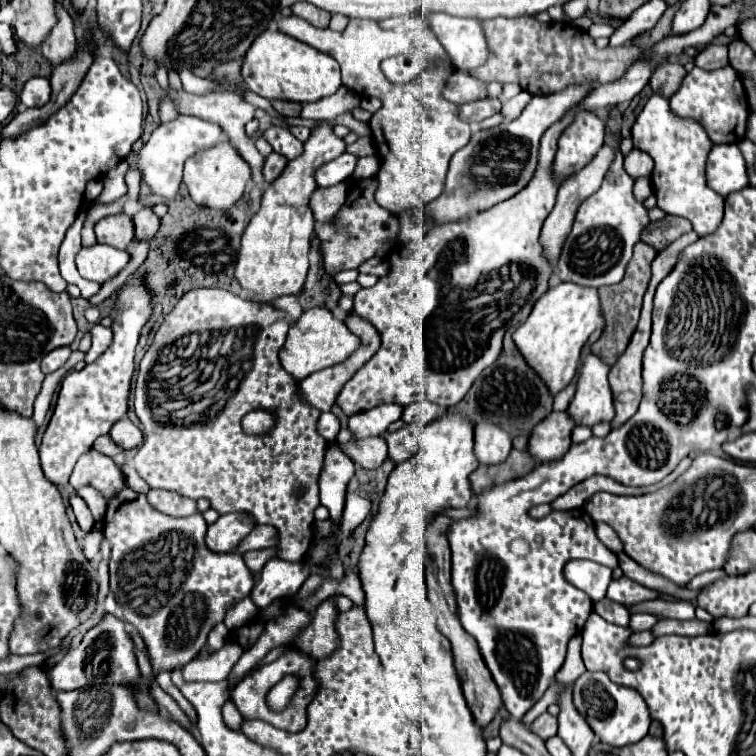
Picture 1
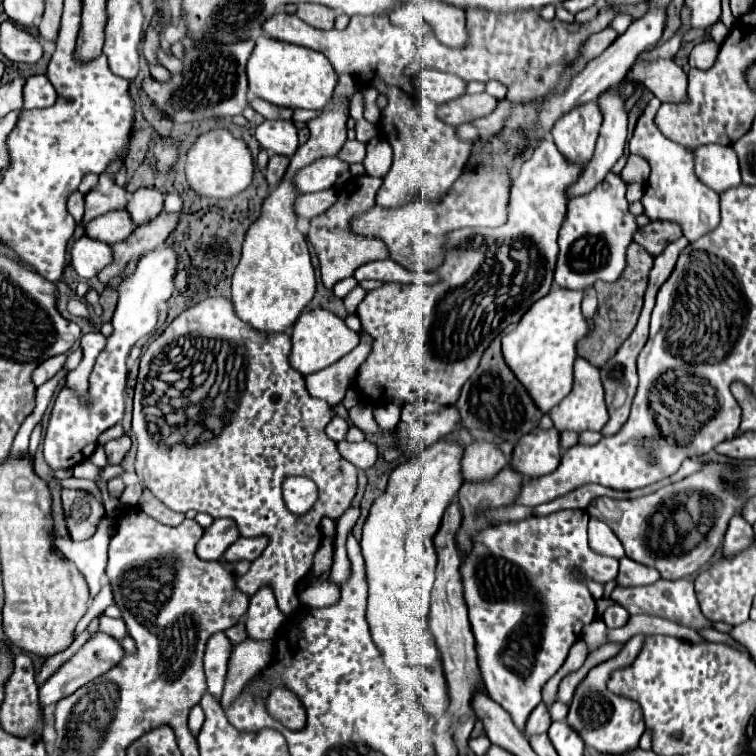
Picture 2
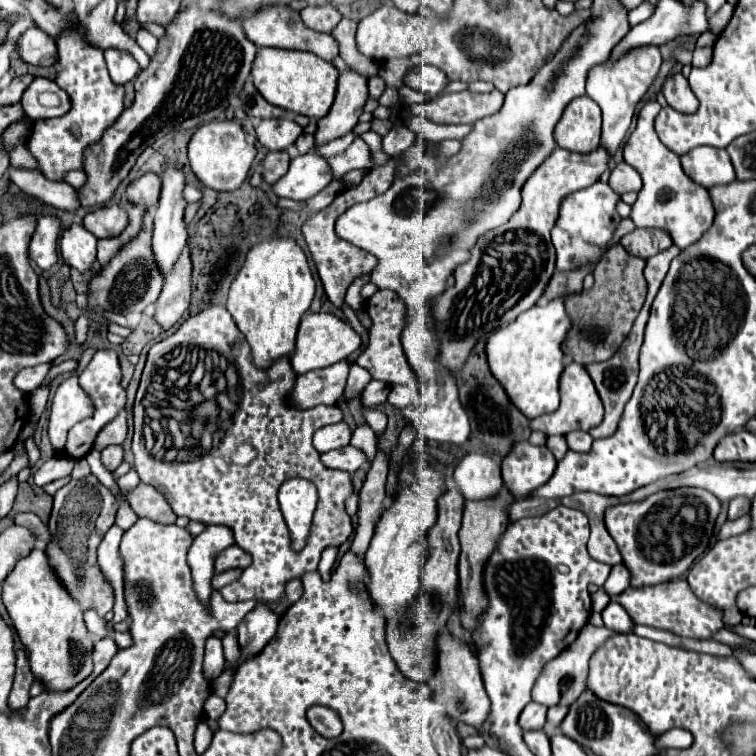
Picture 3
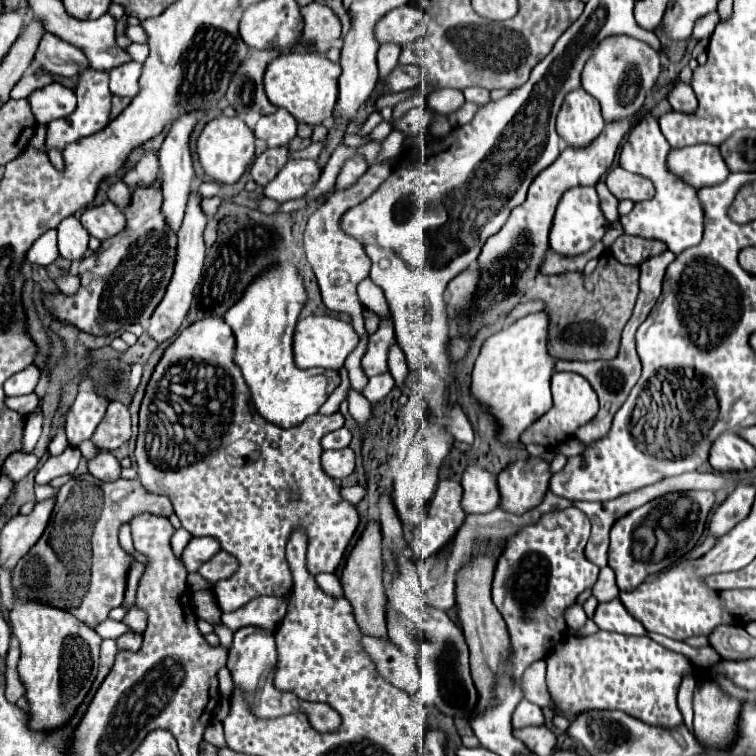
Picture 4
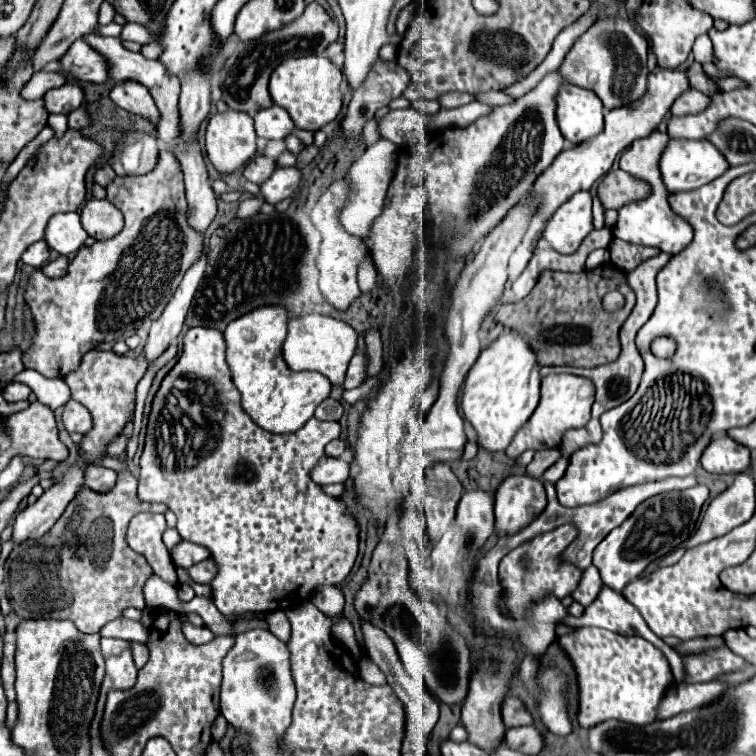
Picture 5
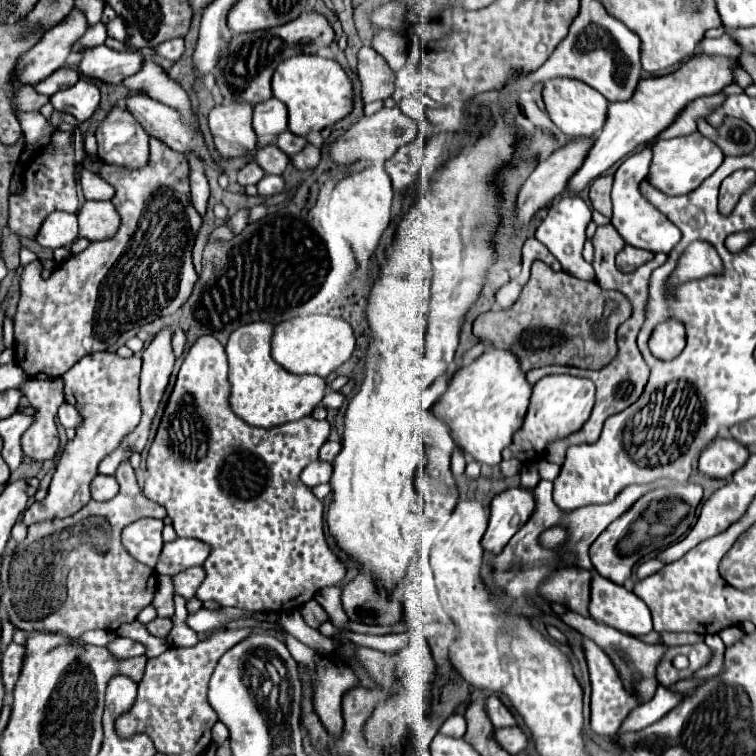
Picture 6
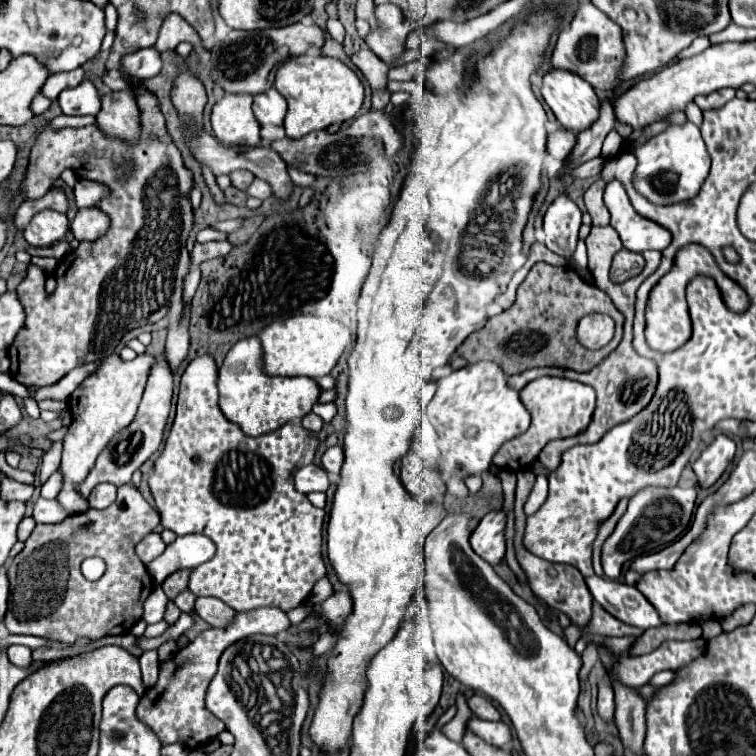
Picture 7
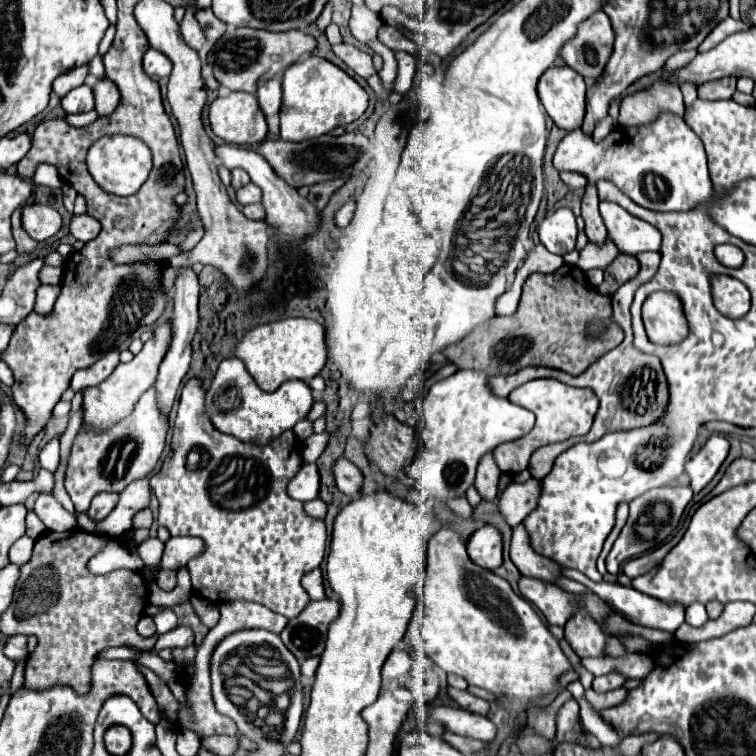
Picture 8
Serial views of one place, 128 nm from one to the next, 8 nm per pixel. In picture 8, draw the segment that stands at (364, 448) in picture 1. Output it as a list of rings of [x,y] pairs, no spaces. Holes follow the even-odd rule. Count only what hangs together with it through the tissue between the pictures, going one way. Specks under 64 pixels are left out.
[[[304,464],[298,474],[288,482],[288,496],[300,502],[314,500],[318,496],[320,488],[320,476],[316,464]]]

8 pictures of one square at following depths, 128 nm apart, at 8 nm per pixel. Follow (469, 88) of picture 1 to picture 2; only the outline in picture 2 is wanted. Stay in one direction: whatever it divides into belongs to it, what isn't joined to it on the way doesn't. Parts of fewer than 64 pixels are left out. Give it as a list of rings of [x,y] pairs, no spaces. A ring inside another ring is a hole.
[[[422,68],[420,74],[416,76],[416,86],[428,100],[432,100],[436,104],[444,104],[448,100],[462,96],[466,82],[448,72]]]

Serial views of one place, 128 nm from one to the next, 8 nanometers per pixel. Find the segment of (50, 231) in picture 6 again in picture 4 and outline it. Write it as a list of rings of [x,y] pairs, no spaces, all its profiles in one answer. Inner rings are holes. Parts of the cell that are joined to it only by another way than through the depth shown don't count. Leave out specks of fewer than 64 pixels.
[[[68,216],[64,218],[58,226],[58,250],[60,256],[64,256],[66,260],[78,260],[84,258],[86,250],[88,250],[88,232],[86,228],[80,224],[80,220],[76,216]]]

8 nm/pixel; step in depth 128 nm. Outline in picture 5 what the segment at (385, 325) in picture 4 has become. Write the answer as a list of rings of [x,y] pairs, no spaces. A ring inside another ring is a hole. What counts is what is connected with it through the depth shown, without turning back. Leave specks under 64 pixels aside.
[[[356,354],[352,360],[350,360],[350,366],[348,366],[348,372],[346,372],[346,380],[342,384],[344,390],[350,390],[350,388],[356,388],[362,384],[366,376],[366,358],[362,354]]]

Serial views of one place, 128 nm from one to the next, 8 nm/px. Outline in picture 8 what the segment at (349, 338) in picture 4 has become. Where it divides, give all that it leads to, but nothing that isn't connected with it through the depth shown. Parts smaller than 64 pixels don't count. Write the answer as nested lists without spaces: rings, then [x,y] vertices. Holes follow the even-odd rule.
[[[286,318],[256,326],[250,332],[246,332],[246,336],[236,344],[232,352],[234,358],[240,358],[244,362],[246,370],[264,392],[278,390],[280,384],[286,380],[308,382],[324,368],[326,354],[328,346],[324,328],[316,320],[308,318]]]

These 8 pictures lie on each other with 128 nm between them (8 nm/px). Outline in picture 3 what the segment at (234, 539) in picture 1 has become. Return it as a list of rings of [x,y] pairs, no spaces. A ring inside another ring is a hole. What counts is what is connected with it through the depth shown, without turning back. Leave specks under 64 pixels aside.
[[[208,526],[202,534],[198,534],[188,550],[188,566],[192,570],[194,590],[198,600],[206,606],[210,600],[210,580],[214,576],[214,558],[234,544],[232,532],[224,526]]]

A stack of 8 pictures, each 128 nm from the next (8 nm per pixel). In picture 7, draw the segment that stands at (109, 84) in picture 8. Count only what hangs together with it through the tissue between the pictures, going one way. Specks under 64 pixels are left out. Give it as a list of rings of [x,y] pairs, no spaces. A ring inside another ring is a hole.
[[[130,90],[120,92],[108,92],[100,96],[102,110],[98,112],[96,120],[104,134],[134,142],[140,134],[140,122],[138,122],[138,106]]]

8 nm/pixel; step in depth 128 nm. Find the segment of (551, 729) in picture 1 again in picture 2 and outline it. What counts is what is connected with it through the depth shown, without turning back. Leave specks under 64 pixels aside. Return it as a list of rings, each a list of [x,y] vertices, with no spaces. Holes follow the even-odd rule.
[[[538,704],[534,708],[534,712],[530,712],[530,718],[526,720],[526,736],[532,736],[532,734],[544,734],[548,732],[552,720],[550,720],[550,714],[548,714],[548,706],[546,704]]]

